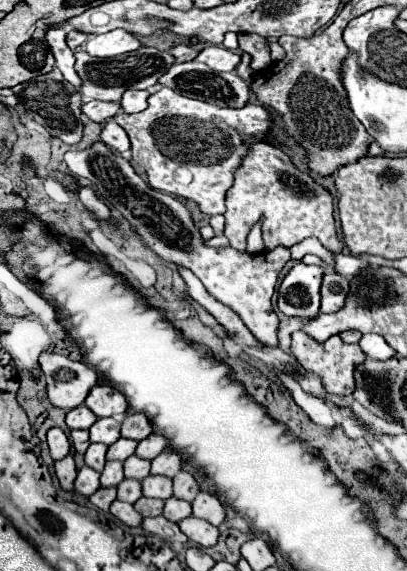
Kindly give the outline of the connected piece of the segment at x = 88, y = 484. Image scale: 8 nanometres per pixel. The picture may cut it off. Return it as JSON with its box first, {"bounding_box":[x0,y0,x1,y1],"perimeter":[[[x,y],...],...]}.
{"bounding_box":[75,467,99,497],"perimeter":[[[83,467],[79,473],[77,473],[77,479],[75,479],[75,491],[79,495],[85,495],[89,497],[93,491],[99,489],[99,473],[93,471],[91,467]]]}

